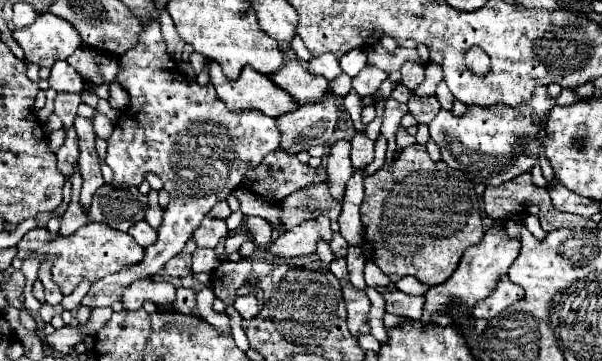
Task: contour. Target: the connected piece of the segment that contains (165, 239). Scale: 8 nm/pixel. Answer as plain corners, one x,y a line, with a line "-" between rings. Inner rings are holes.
157,18
145,26
137,44
119,56
119,66
117,82
127,90
131,102
107,140
105,162
113,170
111,184
139,186
153,172
163,180
171,200
163,210
159,238
145,250
145,260
139,266
125,268
125,272
97,280
81,300
81,306
91,310
117,302
125,284
157,274
167,260
183,250
215,202
225,200
245,172
261,164
265,154
275,152
281,142
275,118
261,112
231,112
219,100
211,82
199,86
197,80
183,76
169,58

